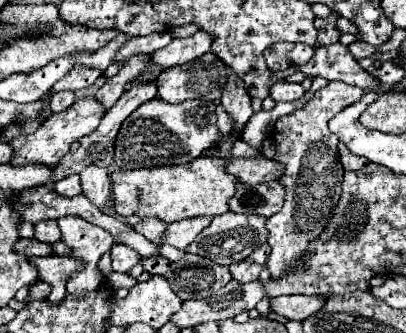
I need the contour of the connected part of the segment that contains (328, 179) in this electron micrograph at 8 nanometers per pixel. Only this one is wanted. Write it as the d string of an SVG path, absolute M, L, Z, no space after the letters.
M329 81L327 87L319 89L303 109L281 117L269 133L277 145L275 159L285 165L285 171L279 179L279 183L285 187L285 203L281 211L267 219L267 243L271 245L271 255L265 267L269 269L273 281L279 281L277 277L287 275L287 269L305 255L309 241L319 237L331 219L331 213L341 197L345 169L339 161L339 139L327 129L327 123L345 107L357 103L363 95L365 93L359 87L347 85L343 81Z

